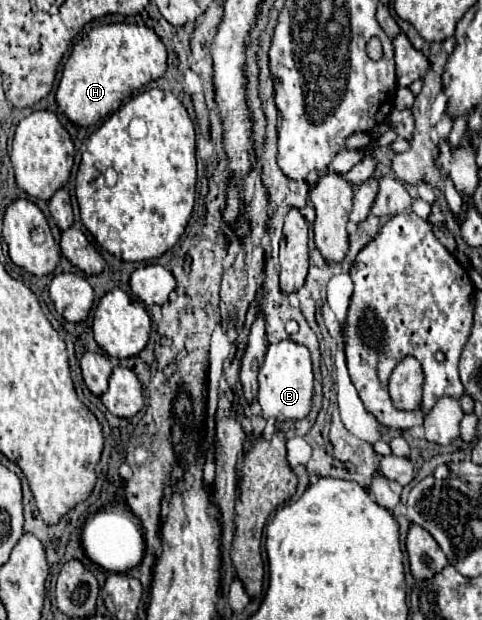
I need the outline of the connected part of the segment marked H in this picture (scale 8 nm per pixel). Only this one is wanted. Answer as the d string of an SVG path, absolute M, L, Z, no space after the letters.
M104 24L76 42L56 90L60 112L76 126L92 126L166 72L166 48L154 30L138 24Z

